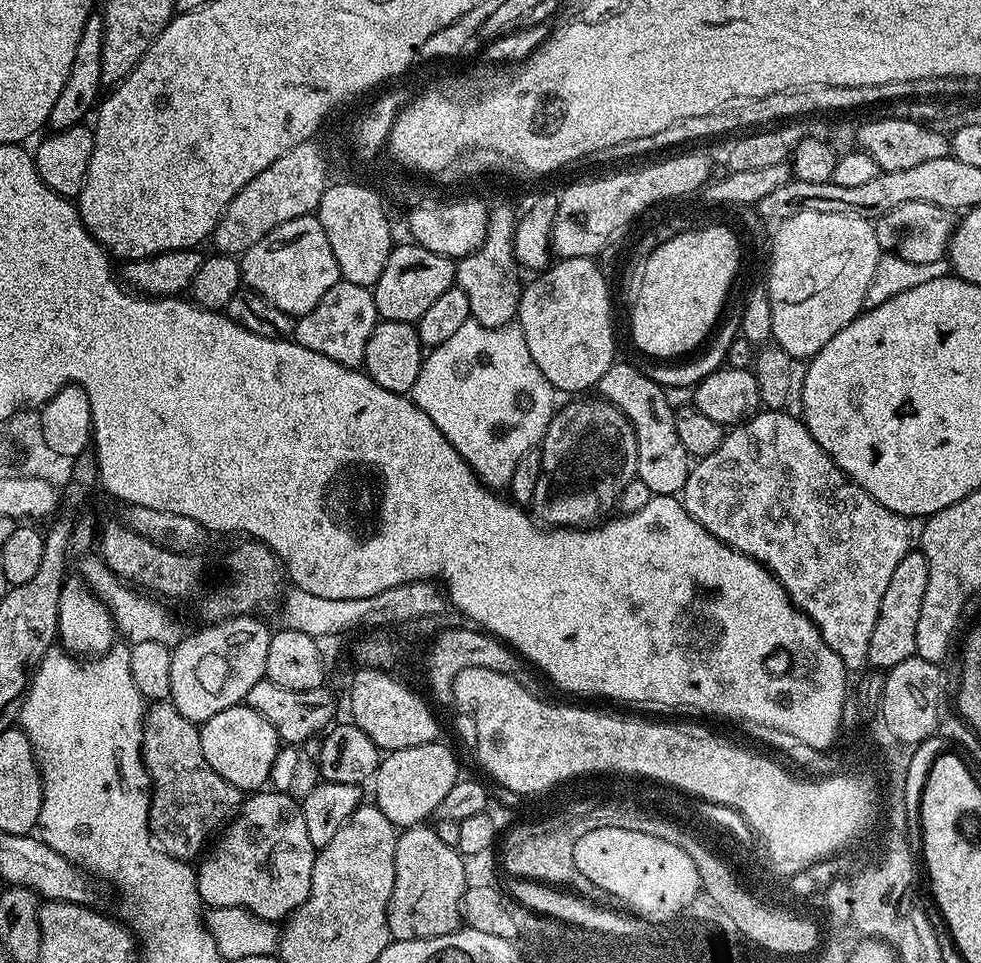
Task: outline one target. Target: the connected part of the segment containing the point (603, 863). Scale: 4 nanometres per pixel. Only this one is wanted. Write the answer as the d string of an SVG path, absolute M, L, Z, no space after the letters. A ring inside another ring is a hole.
M621 828L591 830L590 834L582 834L582 838L578 838L578 846L574 846L574 862L593 889L601 888L606 895L621 900L625 909L651 921L656 916L667 916L669 921L675 921L685 911L686 902L693 898L694 879L701 870L698 860L674 843L650 834L638 834L638 830Z

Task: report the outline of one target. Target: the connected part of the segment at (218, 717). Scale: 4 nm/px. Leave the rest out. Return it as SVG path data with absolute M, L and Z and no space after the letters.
M243 702L231 704L221 712L212 712L209 717L208 721L205 719L199 725L202 754L206 754L206 762L210 762L210 766L214 766L214 770L230 782L230 786L239 788L245 794L263 789L276 766L276 756L282 751L282 741L274 726L270 726L258 710Z

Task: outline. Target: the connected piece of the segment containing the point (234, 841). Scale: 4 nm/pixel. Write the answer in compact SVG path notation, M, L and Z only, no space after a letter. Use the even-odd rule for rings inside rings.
M260 790L245 799L234 819L228 821L210 851L199 861L196 868L198 894L209 909L245 908L264 920L280 922L306 902L315 861L316 852L310 842L310 834L306 834L304 809L297 797L295 800L288 792Z

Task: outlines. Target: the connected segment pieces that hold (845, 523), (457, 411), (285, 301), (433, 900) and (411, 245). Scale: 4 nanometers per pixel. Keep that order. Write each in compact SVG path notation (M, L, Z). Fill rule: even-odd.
M760 410L735 425L725 435L722 446L718 446L718 450L714 450L714 454L699 457L691 465L682 493L682 503L686 511L714 539L721 540L723 544L728 544L734 550L738 550L764 565L776 577L776 581L787 590L793 604L816 623L822 638L828 643L830 650L834 650L834 654L838 654L842 658L849 673L856 674L859 668L867 669L869 667L870 636L874 634L874 622L878 622L882 594L886 594L886 585L890 583L890 577L893 576L898 562L902 562L902 558L906 558L906 554L913 547L914 536L913 533L912 536L908 533L909 521L905 517L886 510L886 506L882 506L874 498L870 498L870 494L866 494L866 490L862 490L854 481L849 480L848 475L829 458L826 450L822 450L822 446L818 446L818 442L814 442L803 419L799 415L791 416L790 413L791 411L788 410Z
M474 319L462 322L461 328L446 338L442 346L431 349L425 355L418 370L418 378L412 387L410 398L442 430L442 434L458 450L458 454L472 471L480 477L480 483L489 490L507 489L510 478L514 478L514 466L526 450L537 447L543 441L548 424L557 411L557 389L538 370L534 358L530 358L530 349L526 347L526 338L515 323L505 328L483 328Z
M315 215L294 218L274 226L266 238L258 238L250 250L243 252L239 261L243 283L266 298L266 302L274 302L278 310L286 310L286 314L294 318L314 310L322 294L342 279L338 258L334 258L334 250L330 250L330 238L326 238L326 230L322 230Z
M413 825L403 829L395 844L394 890L388 903L388 925L392 940L425 940L457 932L462 926L464 893L469 887L467 864L461 854L439 838L429 825Z
M415 242L397 243L386 262L386 270L382 270L382 278L378 278L372 297L376 303L376 314L380 320L413 323L442 298L454 286L456 265L449 257L434 254Z

